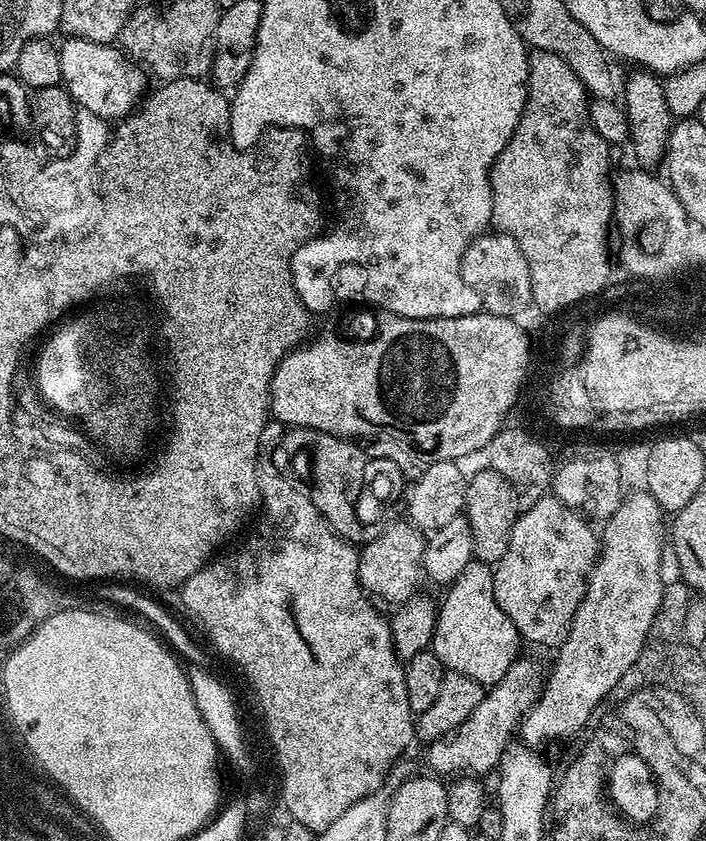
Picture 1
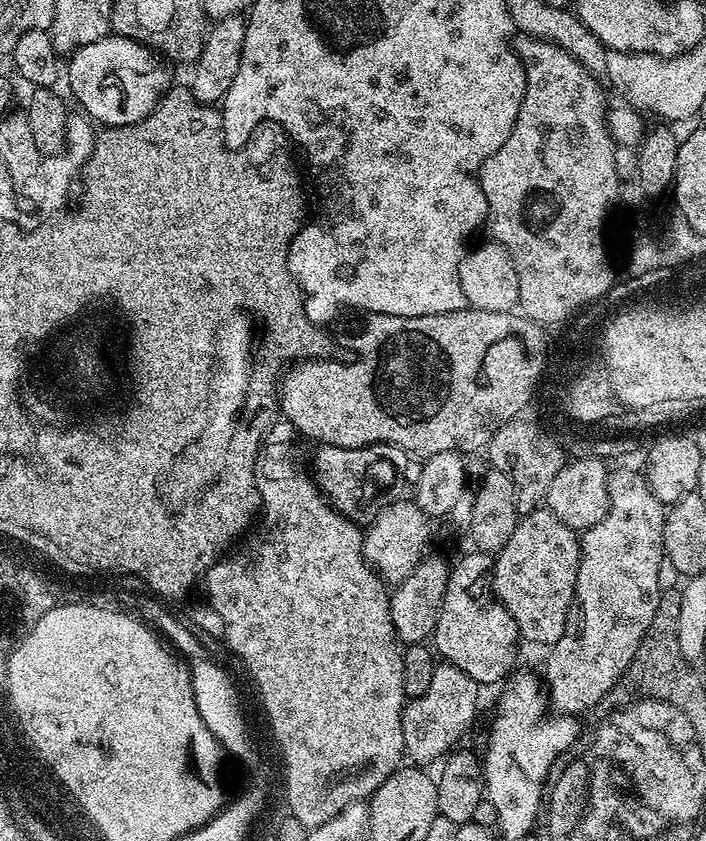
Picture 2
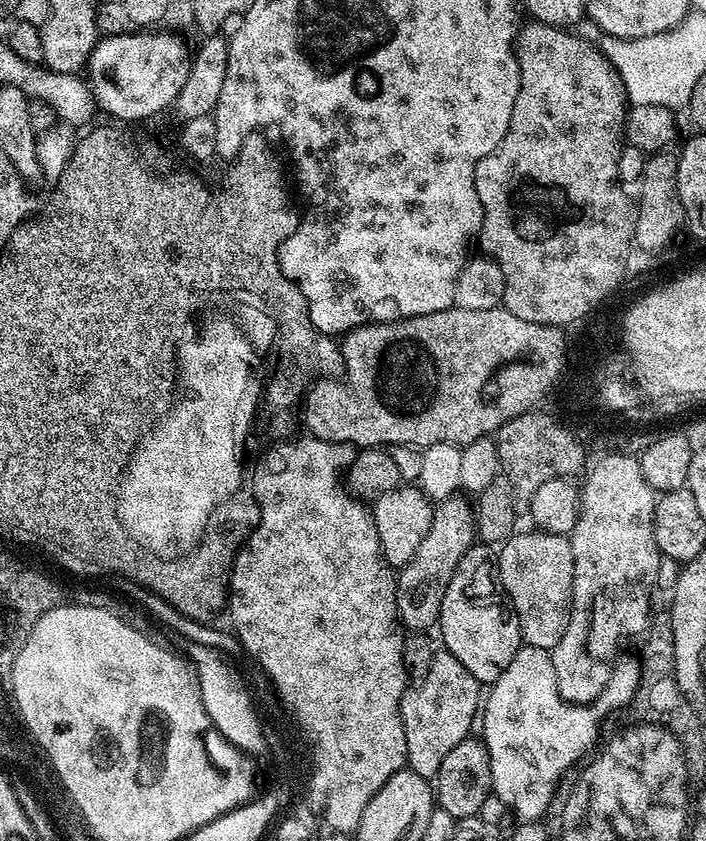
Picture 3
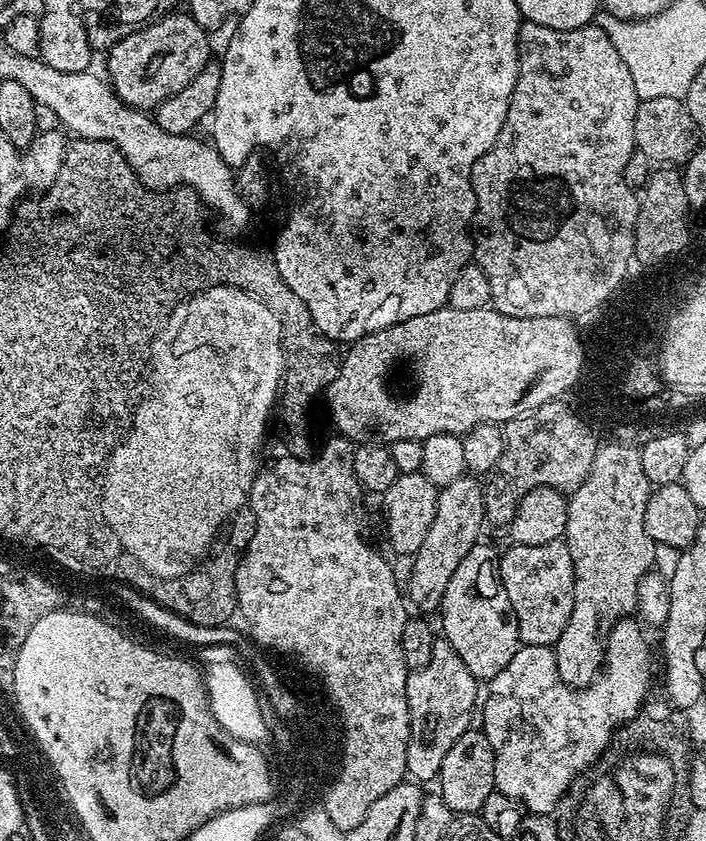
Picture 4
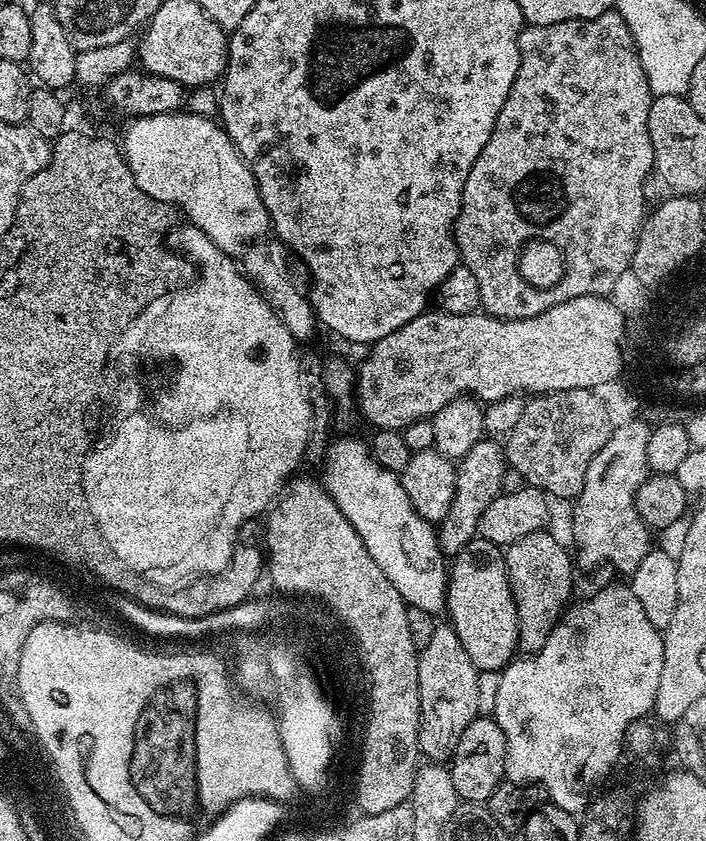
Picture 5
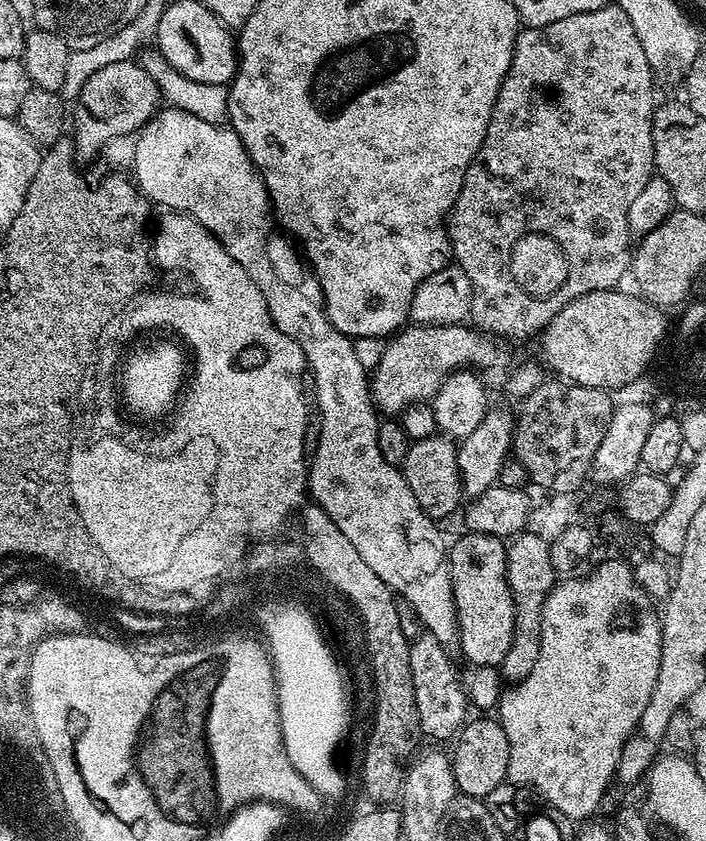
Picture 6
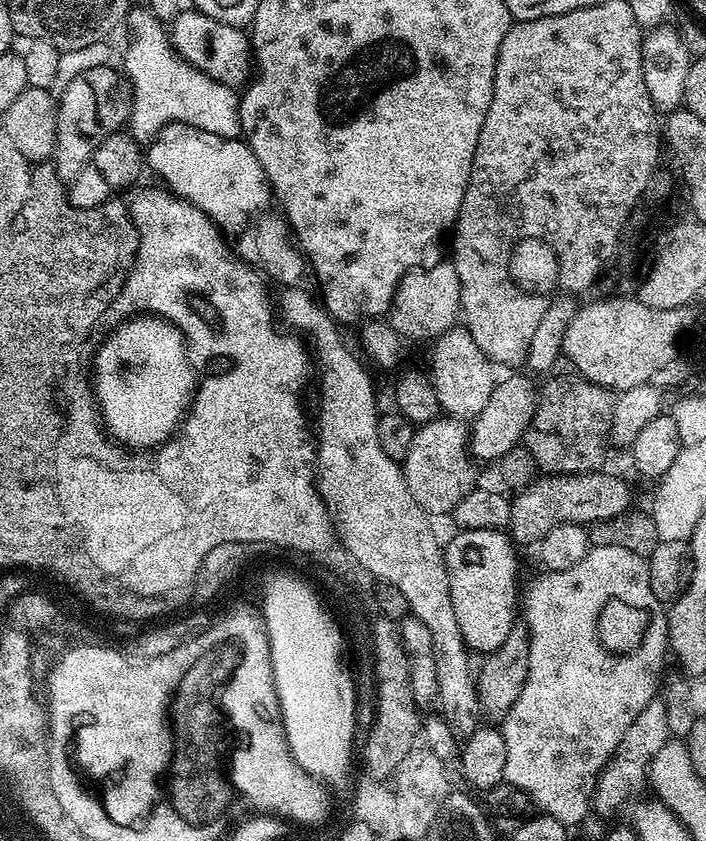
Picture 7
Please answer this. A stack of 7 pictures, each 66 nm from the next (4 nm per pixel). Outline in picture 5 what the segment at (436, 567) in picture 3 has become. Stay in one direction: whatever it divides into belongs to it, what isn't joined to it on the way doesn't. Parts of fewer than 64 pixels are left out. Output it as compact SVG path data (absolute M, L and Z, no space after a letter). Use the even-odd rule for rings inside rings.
M482 438L474 446L470 446L468 453L459 460L456 464L456 489L454 490L454 502L450 506L446 518L439 521L438 524L438 539L441 552L445 554L458 553L472 540L477 539L478 518L482 518L482 514L486 511L486 506L490 506L490 502L494 502L494 498L500 495L505 469L506 461L504 459L504 449L492 438Z

